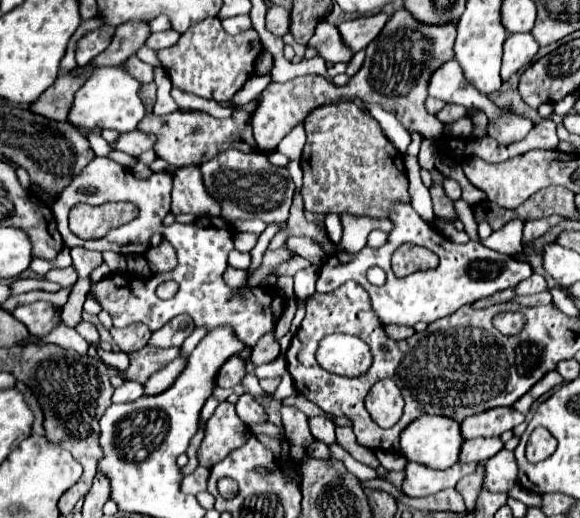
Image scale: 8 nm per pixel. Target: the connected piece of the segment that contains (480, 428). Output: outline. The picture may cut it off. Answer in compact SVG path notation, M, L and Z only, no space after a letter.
M494 408L494 410L486 410L474 416L468 416L460 426L462 426L462 438L470 440L470 438L494 438L500 436L506 430L512 430L514 426L518 426L520 422L524 422L524 416L518 414L514 408Z

